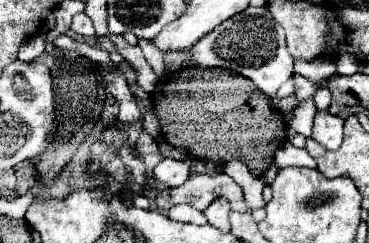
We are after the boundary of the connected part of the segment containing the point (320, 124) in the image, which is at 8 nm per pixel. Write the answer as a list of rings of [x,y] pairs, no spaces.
[[[317,112],[311,138],[327,150],[337,150],[343,140],[343,118],[329,112]]]

